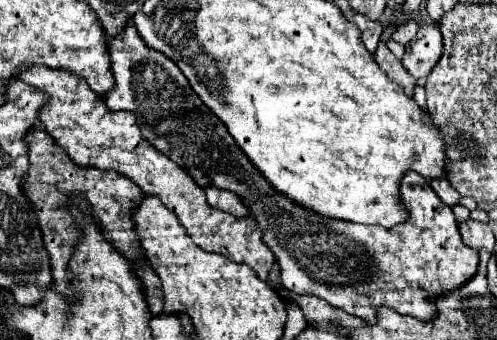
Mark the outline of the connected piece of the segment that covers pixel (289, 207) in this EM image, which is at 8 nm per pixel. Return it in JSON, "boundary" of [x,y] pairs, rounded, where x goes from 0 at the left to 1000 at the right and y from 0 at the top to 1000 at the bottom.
{"boundary":[[[258,56],[254,79],[217,121],[217,162],[225,179],[221,203],[229,215],[229,256],[209,279],[213,315],[221,326],[270,332],[290,409],[306,421],[326,456],[346,468],[358,491],[366,491],[402,550],[427,544],[467,562],[487,585],[491,609],[527,679],[527,709],[551,744],[551,762],[563,785],[563,832],[579,856],[600,868],[648,874],[664,897],[744,950],[753,950],[753,926],[765,897],[777,897],[809,926],[833,926],[849,944],[861,944],[873,932],[873,903],[865,897],[865,879],[913,844],[926,844],[930,832],[938,832],[938,821],[946,821],[946,809],[954,809],[962,785],[962,738],[930,715],[909,615],[881,585],[881,574],[865,556],[865,538],[837,503],[817,503],[805,532],[805,597],[821,621],[821,644],[809,662],[777,674],[765,662],[704,656],[692,644],[644,632],[628,615],[604,609],[600,597],[592,597],[592,585],[555,562],[543,544],[543,532],[515,497],[515,485],[495,468],[495,450],[475,426],[471,403],[463,403],[451,362],[386,268],[378,232],[366,221],[358,191],[330,156],[302,144],[290,126],[266,56]]]}

